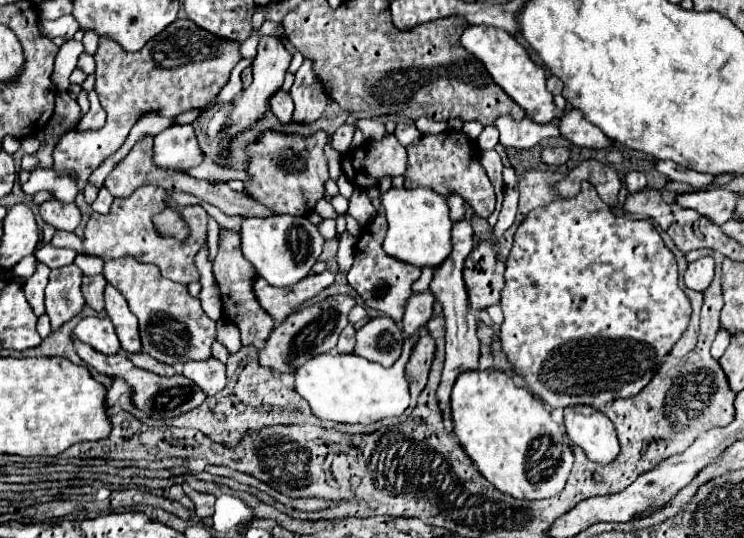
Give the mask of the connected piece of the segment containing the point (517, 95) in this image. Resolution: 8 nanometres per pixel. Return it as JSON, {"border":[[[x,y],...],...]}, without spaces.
{"border":[[[469,25],[465,27],[463,35],[461,35],[461,47],[465,51],[469,51],[471,55],[475,55],[485,69],[489,71],[489,75],[493,77],[493,81],[519,105],[525,109],[527,117],[537,121],[537,123],[549,123],[553,121],[555,115],[555,105],[553,105],[553,95],[545,89],[545,69],[537,63],[533,63],[527,55],[527,51],[523,49],[523,45],[519,45],[507,31],[497,29],[497,27],[489,27],[489,25]]]}

